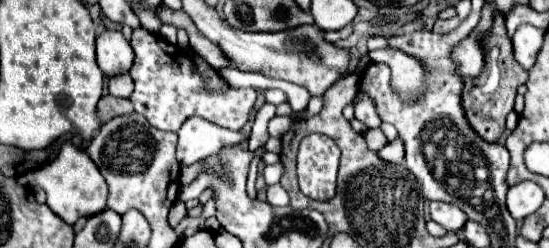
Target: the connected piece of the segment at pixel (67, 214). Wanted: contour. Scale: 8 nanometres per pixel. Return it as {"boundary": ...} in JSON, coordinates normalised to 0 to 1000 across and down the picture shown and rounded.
{"boundary":[[[118,573],[97,653],[67,677],[64,694],[42,702],[35,734],[53,758],[78,758],[86,782],[86,831],[122,903],[137,903],[144,871],[166,871],[195,839],[195,734],[188,726],[180,677],[173,677],[173,653],[158,629],[158,613],[140,597],[133,573]]]}

